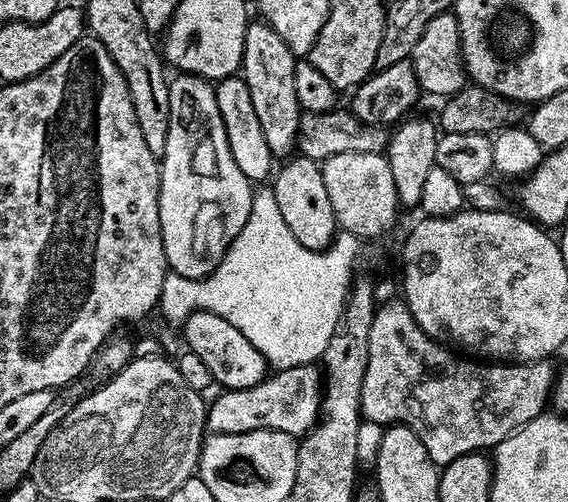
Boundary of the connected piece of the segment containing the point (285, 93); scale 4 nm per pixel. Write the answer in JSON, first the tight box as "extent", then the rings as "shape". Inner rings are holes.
{"extent":[240,20,304,156],"shape":[[[265,20],[257,21],[251,21],[246,27],[240,76],[248,84],[248,92],[252,92],[252,105],[260,120],[260,128],[264,128],[264,140],[268,140],[268,148],[276,156],[290,156],[298,145],[298,125],[304,113],[296,100],[296,56]]]}

